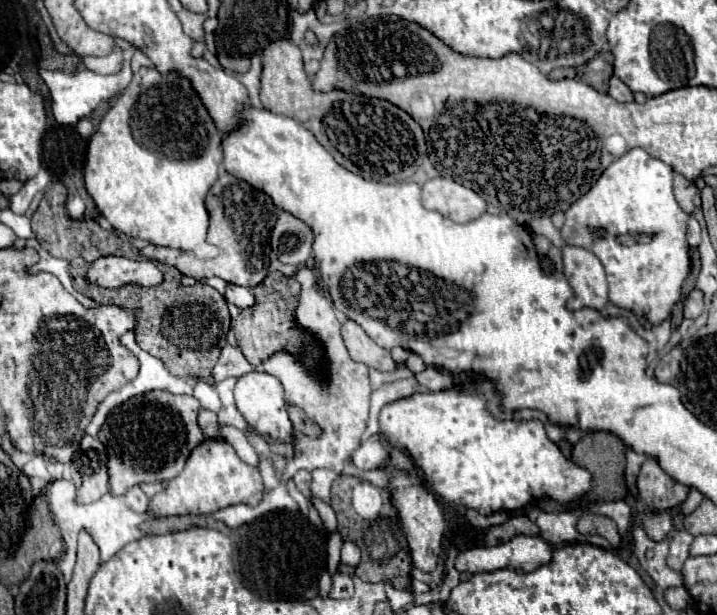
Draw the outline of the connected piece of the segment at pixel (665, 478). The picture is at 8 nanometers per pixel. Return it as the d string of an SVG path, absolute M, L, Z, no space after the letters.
M647 458L637 476L639 498L649 510L671 510L685 502L689 488L665 474L653 458Z

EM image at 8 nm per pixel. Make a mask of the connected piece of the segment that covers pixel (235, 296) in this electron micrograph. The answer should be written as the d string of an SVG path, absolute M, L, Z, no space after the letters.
M227 284L227 288L225 288L225 300L229 304L235 304L241 310L253 306L253 302L255 302L255 300L251 300L251 290L249 288L235 286L235 284Z

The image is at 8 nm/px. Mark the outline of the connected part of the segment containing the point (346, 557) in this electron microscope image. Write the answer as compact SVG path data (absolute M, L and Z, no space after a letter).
M347 540L343 542L343 548L341 548L341 562L343 564L349 564L349 566L357 566L361 560L361 550L355 542Z

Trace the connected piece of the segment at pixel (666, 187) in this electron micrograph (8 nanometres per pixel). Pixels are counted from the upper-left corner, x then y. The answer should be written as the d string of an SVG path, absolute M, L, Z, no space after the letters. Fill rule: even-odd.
M633 148L613 160L593 188L571 204L565 212L561 236L567 244L595 252L607 272L609 300L613 304L661 324L669 318L673 304L681 296L683 280L691 270L689 244L685 240L687 220L689 214L681 210L673 194L673 170L645 150ZM627 232L653 232L655 238L649 244L621 246L615 238Z

